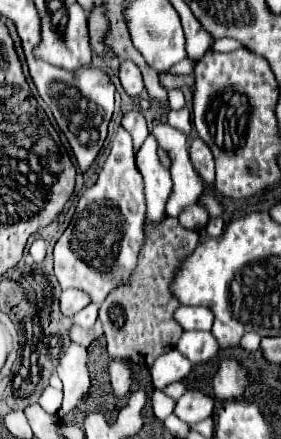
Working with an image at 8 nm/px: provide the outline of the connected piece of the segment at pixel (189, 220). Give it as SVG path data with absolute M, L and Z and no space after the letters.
M195 203L193 207L187 207L187 209L179 215L179 221L181 221L181 225L185 225L187 229L199 231L201 227L207 225L209 217L207 217L205 211L201 211L201 207L197 207L197 203Z

